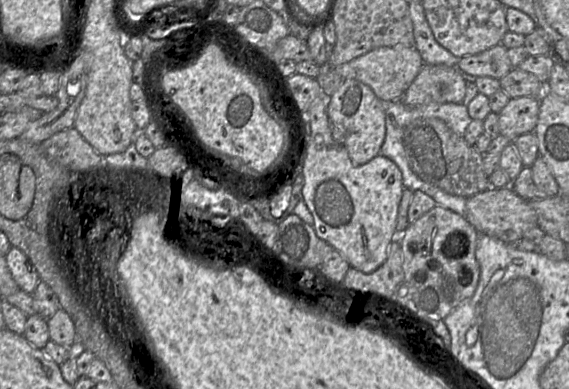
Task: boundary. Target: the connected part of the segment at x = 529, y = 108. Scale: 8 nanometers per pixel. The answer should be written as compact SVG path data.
M540 98L511 99L499 112L499 133L514 141L517 137L535 131L540 113Z

